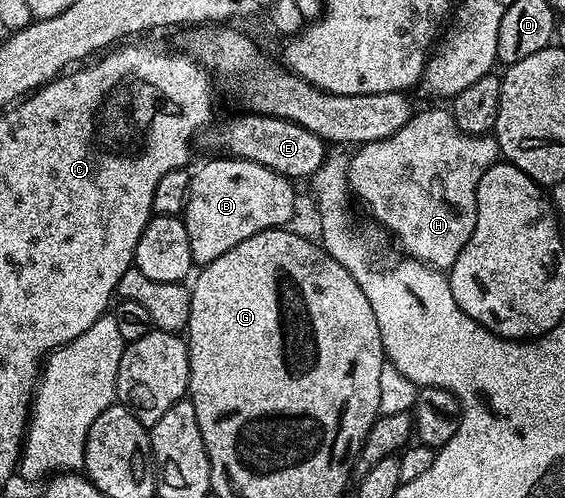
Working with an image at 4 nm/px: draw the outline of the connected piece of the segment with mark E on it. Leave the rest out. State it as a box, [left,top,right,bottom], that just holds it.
[203,114,327,181]

